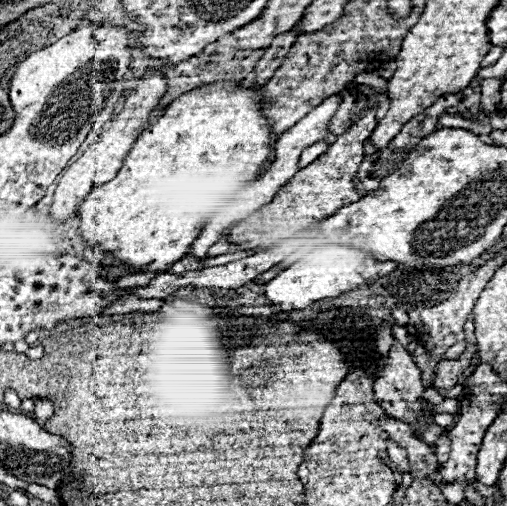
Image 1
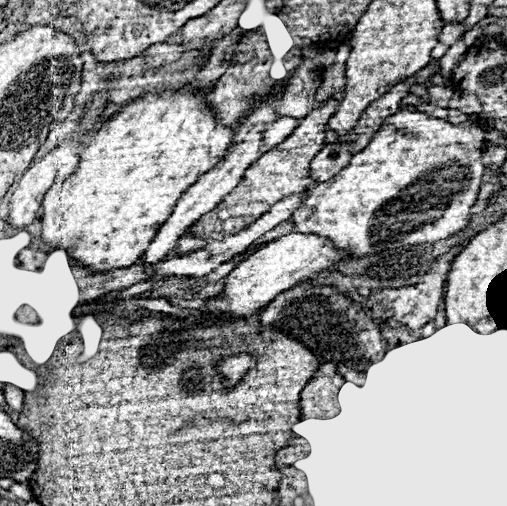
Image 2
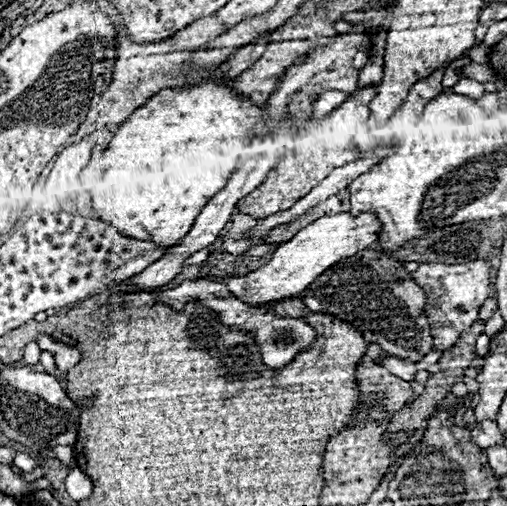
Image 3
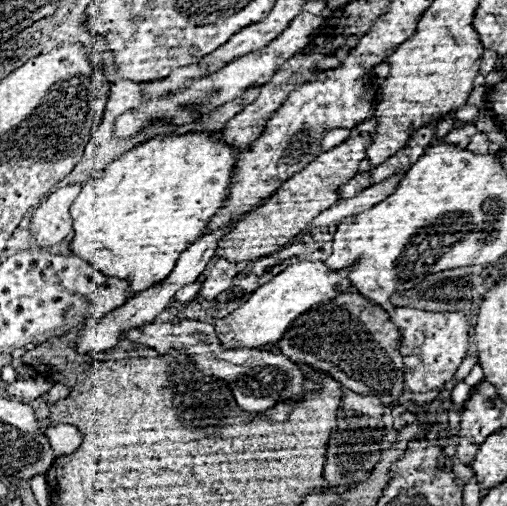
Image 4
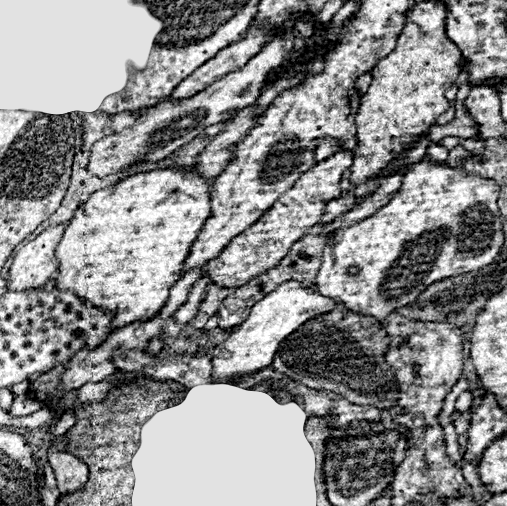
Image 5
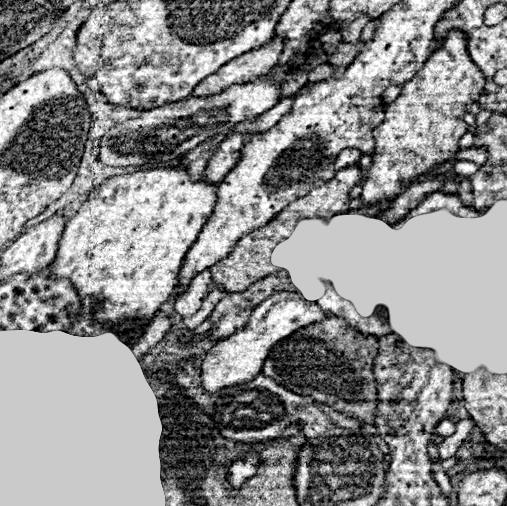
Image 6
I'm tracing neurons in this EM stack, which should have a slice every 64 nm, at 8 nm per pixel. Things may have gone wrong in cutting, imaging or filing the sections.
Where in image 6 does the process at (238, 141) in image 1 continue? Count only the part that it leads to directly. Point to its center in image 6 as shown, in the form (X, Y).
(125, 248)

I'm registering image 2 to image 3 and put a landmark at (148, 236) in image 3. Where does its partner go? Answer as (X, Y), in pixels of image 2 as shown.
(96, 266)

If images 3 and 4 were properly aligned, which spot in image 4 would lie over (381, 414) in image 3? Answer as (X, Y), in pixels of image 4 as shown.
(357, 458)

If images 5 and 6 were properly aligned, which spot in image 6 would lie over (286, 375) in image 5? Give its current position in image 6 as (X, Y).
(277, 381)

